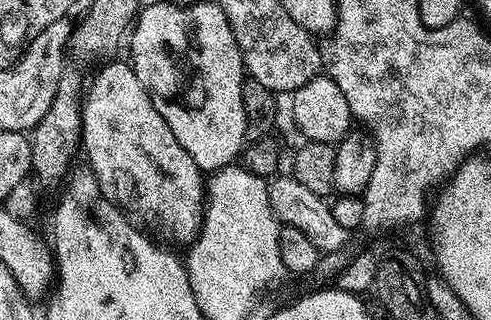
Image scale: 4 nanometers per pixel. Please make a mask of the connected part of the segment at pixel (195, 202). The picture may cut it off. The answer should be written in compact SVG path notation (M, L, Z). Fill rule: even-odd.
M112 59L109 65L104 65L96 73L96 78L91 78L90 84L87 86L86 92L82 98L82 104L84 110L82 111L82 153L88 156L87 168L96 177L96 182L100 188L100 193L108 201L114 202L119 205L125 213L131 215L141 226L149 227L148 225L157 225L166 236L169 237L169 242L175 243L180 247L187 247L196 240L196 237L200 234L200 224L204 218L204 198L206 196L206 177L198 164L190 157L185 147L182 147L181 143L178 143L178 139L174 137L173 131L170 131L170 127L166 127L166 119L162 119L162 115L158 115L158 111L154 107L154 103L150 99L150 95L146 91L146 87L142 87L142 83L138 79L138 75L134 75L131 64L127 60L116 61L120 59Z

